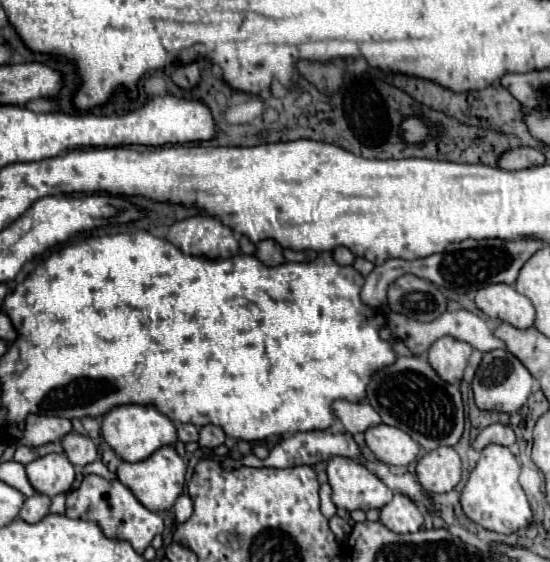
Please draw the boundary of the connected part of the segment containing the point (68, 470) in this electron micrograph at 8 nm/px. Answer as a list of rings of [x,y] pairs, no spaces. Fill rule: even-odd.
[[[46,454],[26,464],[26,474],[32,488],[50,498],[70,490],[74,482],[74,466],[64,454]]]

